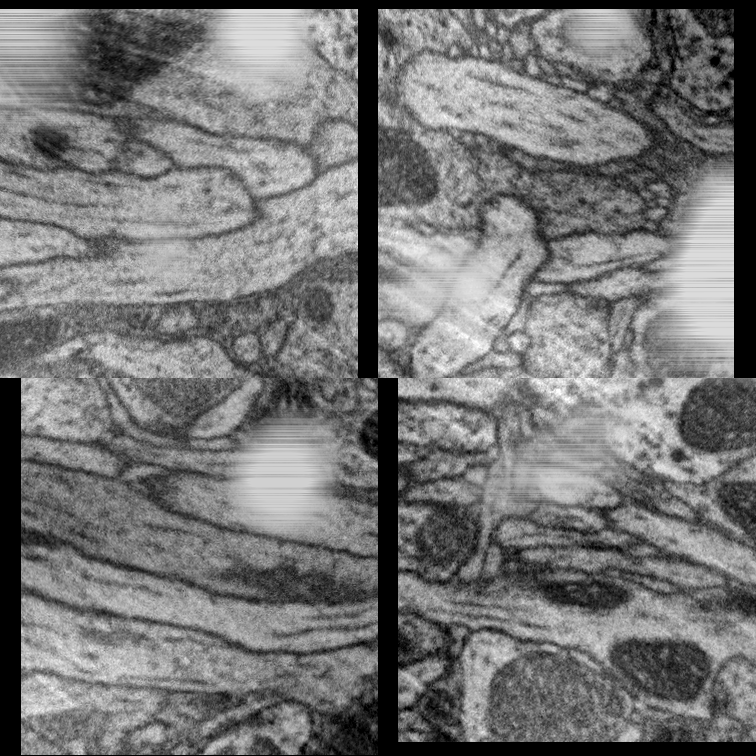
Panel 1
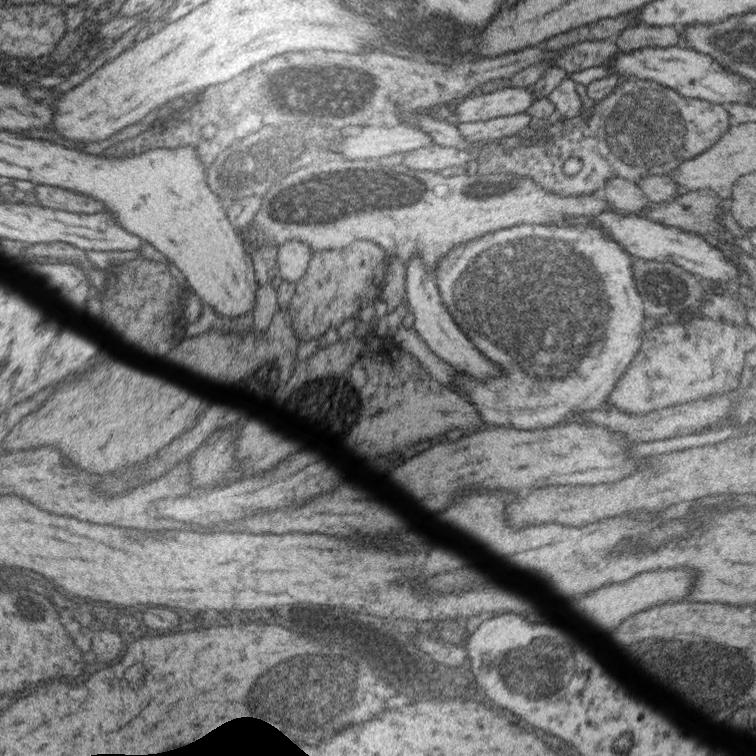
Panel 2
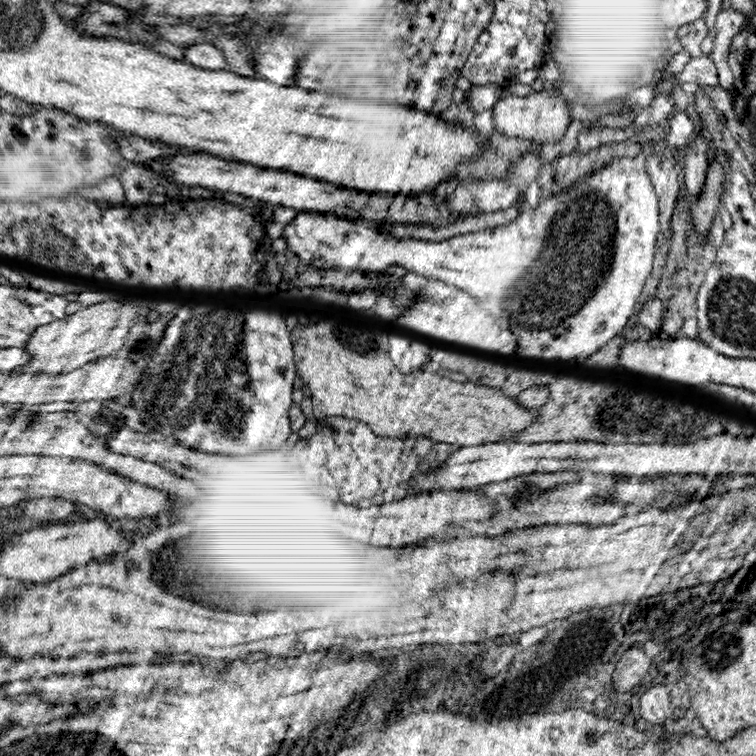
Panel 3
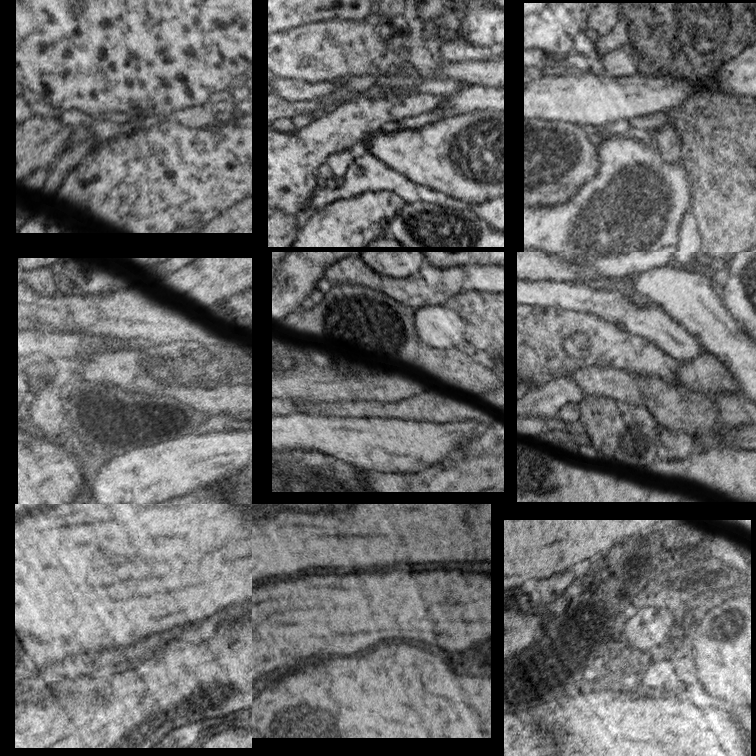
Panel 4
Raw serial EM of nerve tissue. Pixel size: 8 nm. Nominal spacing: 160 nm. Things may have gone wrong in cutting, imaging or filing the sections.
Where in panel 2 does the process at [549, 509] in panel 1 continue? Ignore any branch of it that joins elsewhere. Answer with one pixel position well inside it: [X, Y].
[494, 128]

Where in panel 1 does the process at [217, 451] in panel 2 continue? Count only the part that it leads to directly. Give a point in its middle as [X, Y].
[143, 161]

